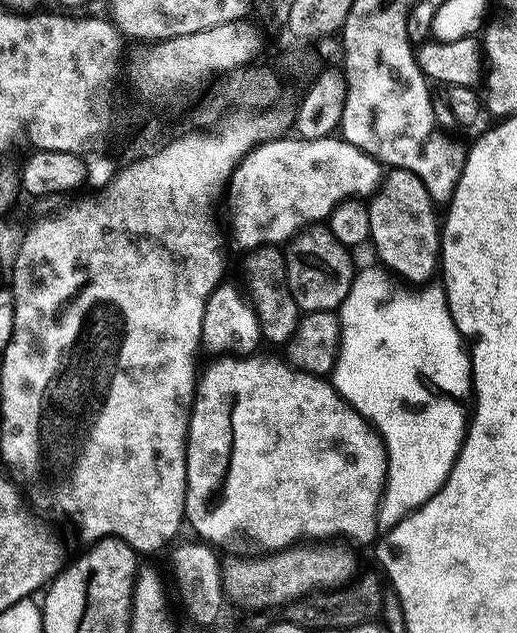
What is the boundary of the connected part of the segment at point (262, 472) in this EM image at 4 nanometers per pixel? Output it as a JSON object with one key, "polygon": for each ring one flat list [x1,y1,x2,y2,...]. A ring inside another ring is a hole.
{"polygon":[[221,356,218,362,213,362,209,367,205,366,204,369,200,371,200,378,207,378,207,380,213,380,213,378,231,378,231,418,233,418,233,426,231,426,231,441,229,442,229,436,213,436,213,432,188,432,185,436,185,467,187,468,187,480,185,481,185,516,188,525,193,525,193,530,198,539,204,540,209,544,218,544,217,542,229,542,232,538,245,538,249,537,251,541,257,546,262,546,262,551,265,552,276,552,279,550,288,550,294,544,304,543,306,540,343,540,339,538,350,538,353,542,358,542,359,545,365,546,370,542,370,544,376,543,379,538,379,531,377,528,377,512,381,509,381,495,385,492,385,473,389,465,387,464,387,452,385,450,385,441,381,439,381,435,374,430,373,425,364,418,364,416,356,410,356,408,349,402,346,402,344,398,338,394,336,388,334,388,332,381,326,380,324,377,318,376,316,374,308,374,302,370,298,370,295,366,290,366,288,361,282,360,281,362,277,358,249,358,253,356,241,356,245,358,227,358,231,356],[219,444,227,444,227,449,229,449,229,468,225,472,225,480,221,488,221,495,218,496,213,490,197,490,197,462,204,460,205,456,213,456,219,448]]}

